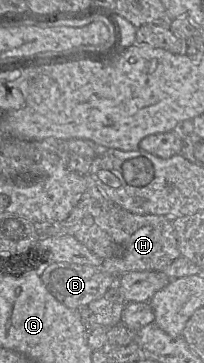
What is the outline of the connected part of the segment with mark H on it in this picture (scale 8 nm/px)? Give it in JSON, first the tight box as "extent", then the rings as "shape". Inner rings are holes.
{"extent":[34,173,181,278],"shape":[[[89,173],[86,176],[87,188],[66,220],[56,222],[53,226],[49,225],[51,223],[34,223],[40,239],[43,236],[54,235],[71,235],[75,237],[87,249],[100,258],[100,268],[115,278],[134,271],[163,271],[165,267],[181,256],[173,226],[174,218],[160,215],[139,215],[126,211],[116,205],[102,192],[91,179]]]}

